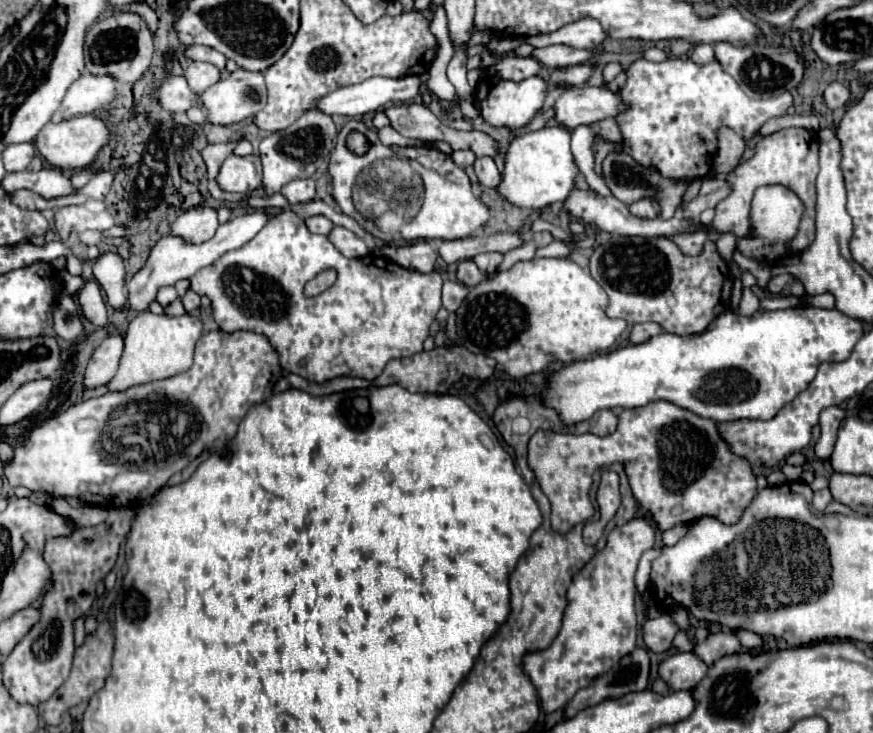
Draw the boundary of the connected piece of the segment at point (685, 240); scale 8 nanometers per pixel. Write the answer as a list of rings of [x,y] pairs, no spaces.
[[[705,232],[673,236],[673,242],[679,246],[679,250],[681,250],[685,256],[699,256],[699,254],[703,252],[705,240],[707,240],[707,234],[705,234]]]

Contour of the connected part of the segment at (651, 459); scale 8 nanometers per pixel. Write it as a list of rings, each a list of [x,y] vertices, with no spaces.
[[[655,400],[639,408],[623,410],[617,430],[603,438],[589,432],[575,436],[539,430],[533,434],[533,438],[529,440],[529,468],[535,472],[543,494],[551,502],[551,526],[555,532],[563,534],[571,526],[585,522],[593,516],[593,506],[589,502],[591,476],[597,468],[611,462],[623,464],[635,500],[641,504],[641,508],[649,514],[649,518],[661,532],[673,528],[675,524],[693,524],[705,516],[717,518],[723,524],[737,524],[739,516],[757,494],[753,466],[749,464],[749,460],[743,460],[743,456],[735,456],[735,452],[731,452],[731,446],[723,440],[723,436],[719,436],[717,422],[701,418],[671,402]]]

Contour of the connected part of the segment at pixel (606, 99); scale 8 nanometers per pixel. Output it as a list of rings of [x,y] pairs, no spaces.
[[[581,86],[567,88],[557,100],[555,120],[567,128],[577,128],[581,124],[595,124],[605,118],[615,118],[627,110],[629,106],[619,98],[619,94],[603,86]]]

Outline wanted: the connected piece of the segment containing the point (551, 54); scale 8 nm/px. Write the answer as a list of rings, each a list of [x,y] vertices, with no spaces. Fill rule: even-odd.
[[[545,46],[545,48],[535,48],[533,56],[537,60],[541,60],[545,66],[551,66],[551,68],[577,66],[577,64],[583,64],[583,62],[595,58],[593,52],[589,52],[589,50],[573,50],[571,46]]]

